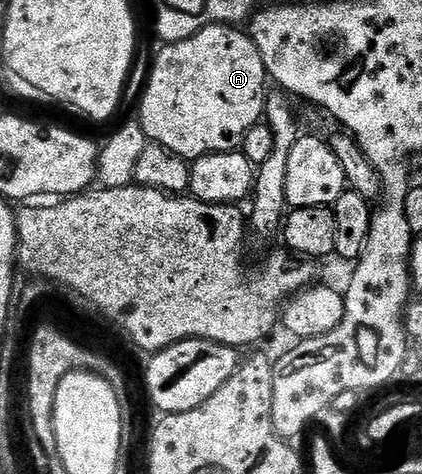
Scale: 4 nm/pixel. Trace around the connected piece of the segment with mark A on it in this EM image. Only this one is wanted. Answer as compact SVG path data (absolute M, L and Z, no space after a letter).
M231 24L221 26L206 26L204 30L198 30L193 36L189 36L180 42L169 42L162 47L163 51L155 58L155 63L151 66L151 79L147 82L147 87L143 90L143 99L139 102L139 115L137 121L141 129L147 134L148 142L156 142L165 148L169 148L169 152L173 152L178 158L186 158L194 160L205 156L206 154L216 154L217 152L229 152L230 150L239 150L243 144L245 132L249 132L249 128L253 128L264 117L264 99L265 89L263 85L268 85L269 79L267 69L261 60L261 52L257 52L257 44L253 44L250 33L241 31Z

